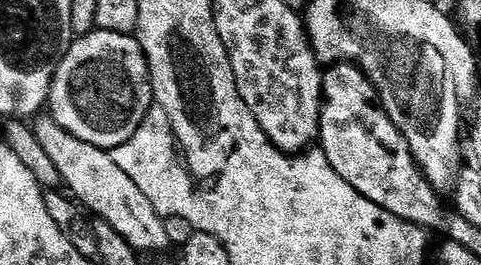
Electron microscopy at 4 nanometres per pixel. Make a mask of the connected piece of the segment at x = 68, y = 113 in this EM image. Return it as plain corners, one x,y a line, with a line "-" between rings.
95,30
87,36
78,36
74,45
65,49
61,56
62,61
60,59
57,61
54,79
50,82
49,115
53,116
60,126
64,126
68,134
80,138
80,142
88,142
97,148
113,150
128,142
150,113
154,101
150,67
138,39
133,35
125,36

